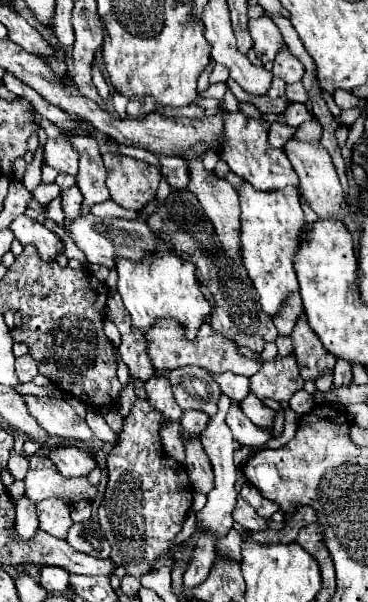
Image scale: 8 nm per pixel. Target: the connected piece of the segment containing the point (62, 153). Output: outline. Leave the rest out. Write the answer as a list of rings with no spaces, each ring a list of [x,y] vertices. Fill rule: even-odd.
[[[53,135],[47,139],[45,149],[43,149],[43,161],[45,165],[57,169],[59,173],[67,173],[67,175],[75,175],[77,173],[77,155],[73,151],[73,147],[67,143],[67,139],[63,139],[61,135]]]

